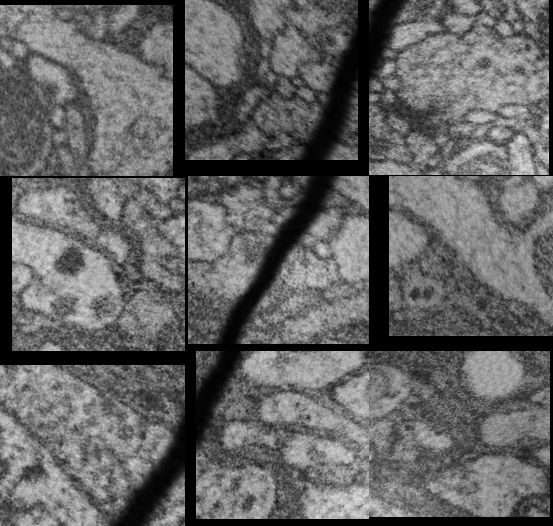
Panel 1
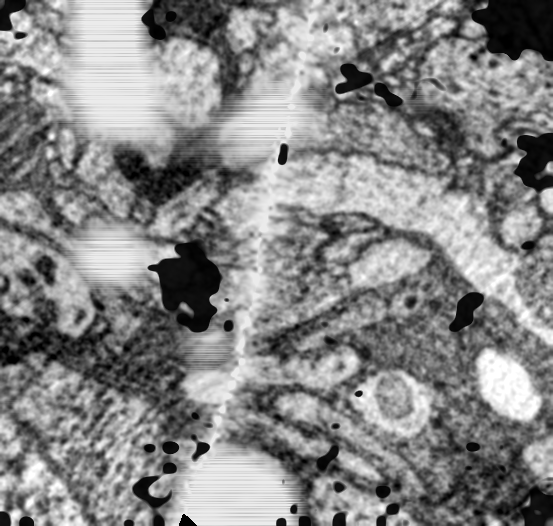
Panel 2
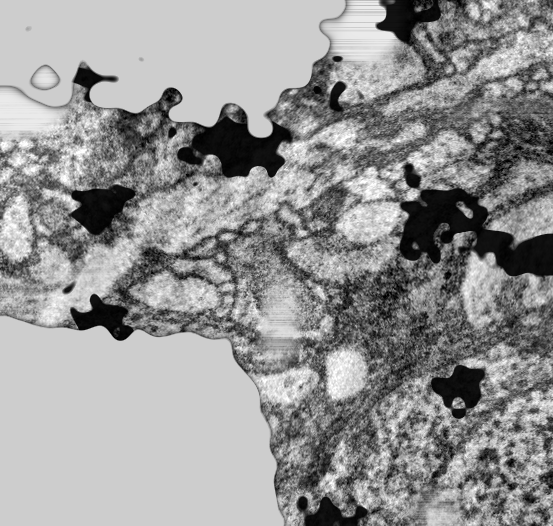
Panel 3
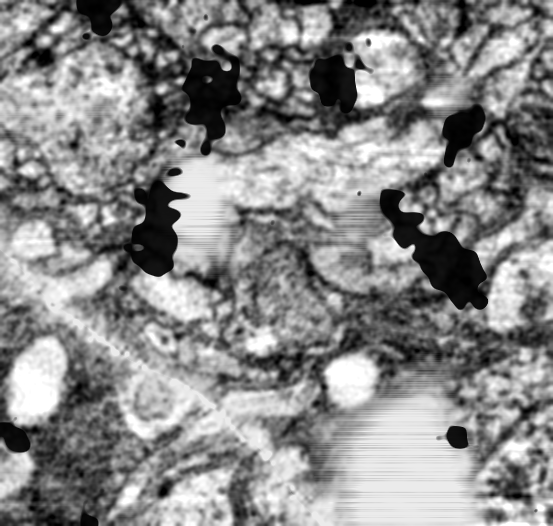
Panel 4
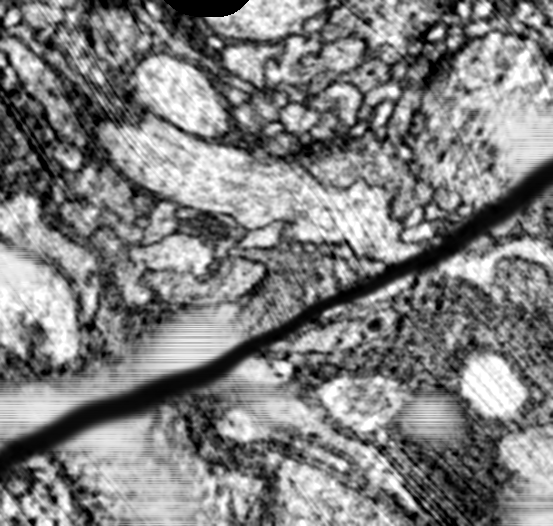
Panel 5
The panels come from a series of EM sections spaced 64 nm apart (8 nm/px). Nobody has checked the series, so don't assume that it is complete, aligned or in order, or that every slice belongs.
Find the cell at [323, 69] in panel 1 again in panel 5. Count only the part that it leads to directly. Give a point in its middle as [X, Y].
[298, 119]

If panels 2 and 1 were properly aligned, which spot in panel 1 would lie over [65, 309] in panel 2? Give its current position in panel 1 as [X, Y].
[85, 305]

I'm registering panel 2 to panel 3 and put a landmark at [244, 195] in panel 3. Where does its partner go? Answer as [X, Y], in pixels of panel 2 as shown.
[293, 182]

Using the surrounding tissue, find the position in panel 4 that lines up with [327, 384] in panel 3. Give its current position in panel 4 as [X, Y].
[328, 393]

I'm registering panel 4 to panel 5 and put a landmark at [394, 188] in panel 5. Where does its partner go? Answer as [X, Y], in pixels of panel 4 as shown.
[176, 160]

